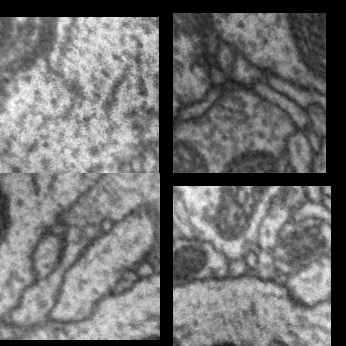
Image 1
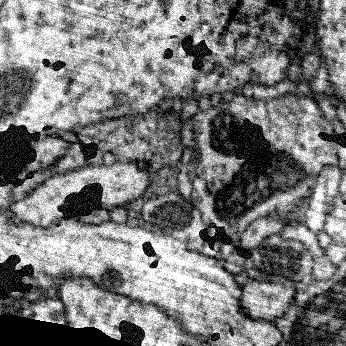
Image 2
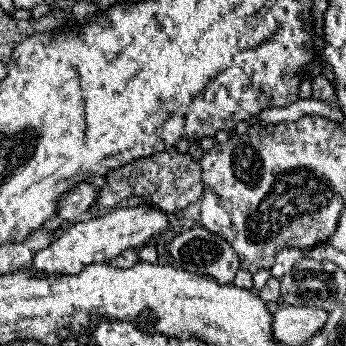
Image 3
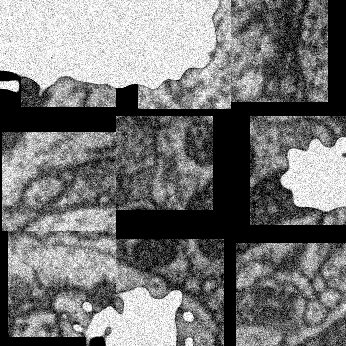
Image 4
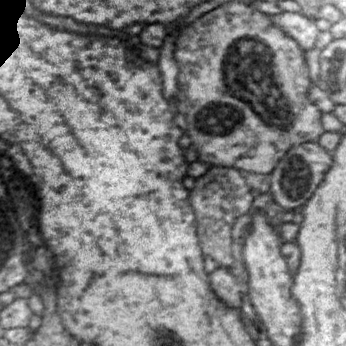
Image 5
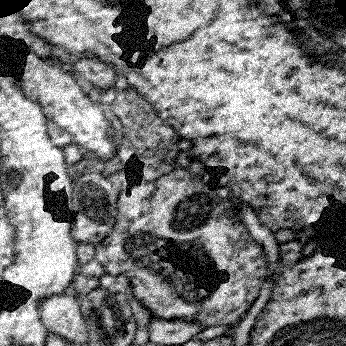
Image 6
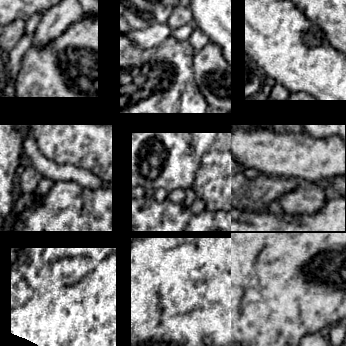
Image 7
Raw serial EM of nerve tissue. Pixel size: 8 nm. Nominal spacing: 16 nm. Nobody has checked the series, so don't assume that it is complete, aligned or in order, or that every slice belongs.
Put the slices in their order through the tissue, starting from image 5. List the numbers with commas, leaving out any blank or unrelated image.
5, 6, 3, 7, 4, 2, 1

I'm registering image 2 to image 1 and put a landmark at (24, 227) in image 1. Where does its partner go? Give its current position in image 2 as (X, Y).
(37, 117)

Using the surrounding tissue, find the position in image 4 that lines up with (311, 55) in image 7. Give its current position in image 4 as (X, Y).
(100, 275)

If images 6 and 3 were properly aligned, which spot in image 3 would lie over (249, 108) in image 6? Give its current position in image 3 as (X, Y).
(173, 73)

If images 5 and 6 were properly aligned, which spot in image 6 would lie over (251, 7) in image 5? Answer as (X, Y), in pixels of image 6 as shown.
(220, 326)

